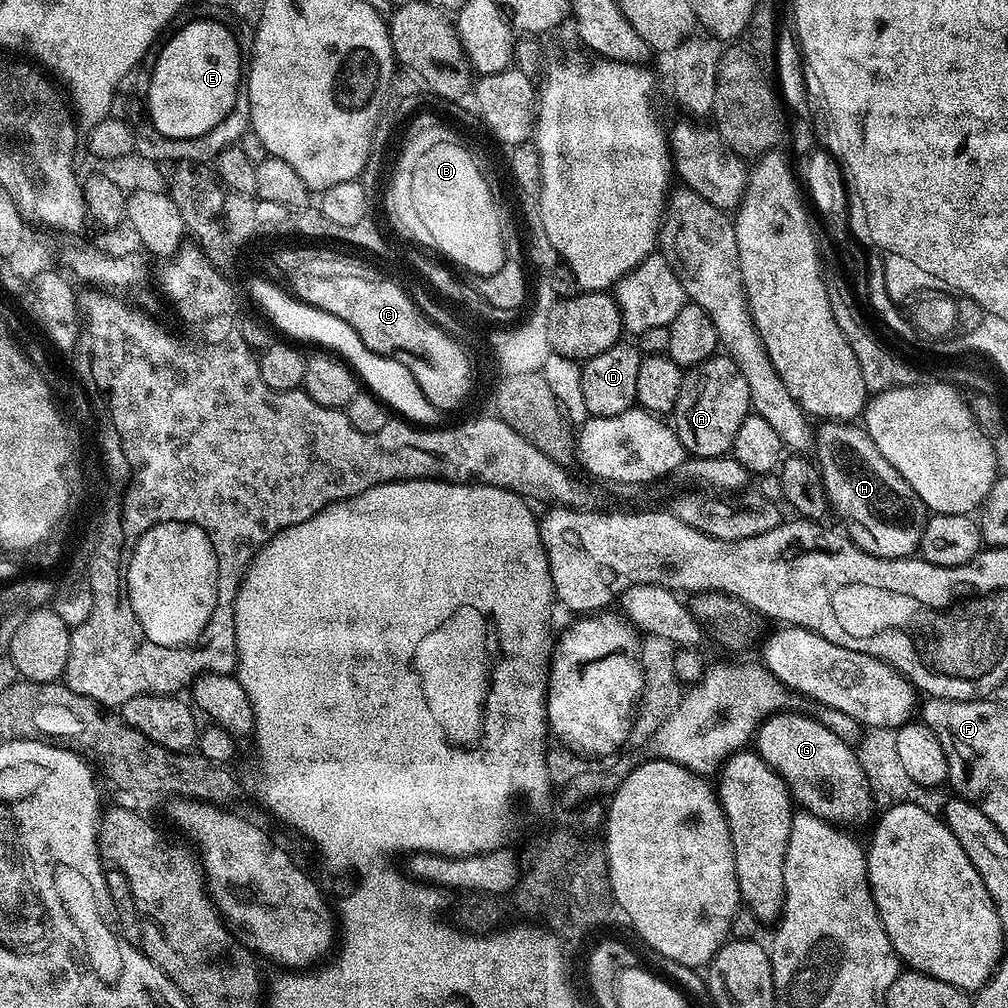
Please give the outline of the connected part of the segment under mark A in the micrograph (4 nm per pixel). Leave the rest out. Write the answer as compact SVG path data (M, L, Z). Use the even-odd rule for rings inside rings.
M727 354L711 356L687 369L674 413L674 427L685 453L702 458L729 455L734 434L738 434L738 426L750 415L751 406L750 386L746 386L742 370Z

